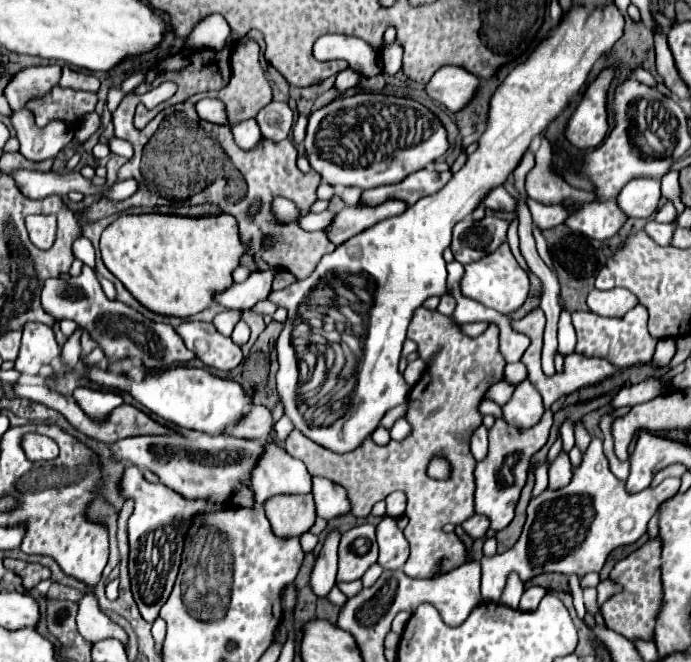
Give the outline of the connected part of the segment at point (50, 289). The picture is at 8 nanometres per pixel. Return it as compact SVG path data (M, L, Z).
M88 266L82 268L80 276L62 274L62 278L48 278L42 288L42 308L54 318L64 316L88 330L106 356L114 360L140 356L148 370L162 370L174 364L186 364L194 358L194 352L184 346L182 338L178 338L172 326L150 322L140 312L134 312L134 308L116 300L108 300L100 288L96 272Z

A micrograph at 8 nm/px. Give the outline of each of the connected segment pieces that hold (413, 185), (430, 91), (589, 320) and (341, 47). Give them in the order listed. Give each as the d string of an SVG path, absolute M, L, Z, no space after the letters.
M428 166L424 170L418 170L410 176L406 176L398 184L364 190L362 192L362 202L374 206L374 204L380 204L380 202L390 200L390 198L400 198L406 204L416 204L422 196L436 194L440 188L444 188L444 184L450 178L452 178L452 172L436 172L434 168Z
M442 66L426 82L426 94L450 112L462 110L478 88L478 78L458 66Z
M636 304L626 316L622 318L602 318L594 312L572 312L572 324L578 336L578 354L584 356L600 356L610 360L610 364L624 368L634 364L648 364L654 356L654 348L658 338L650 336L648 324L648 310L642 304Z
M344 34L322 36L314 44L314 56L318 60L342 58L350 64L352 70L364 76L376 76L382 72L380 56L364 40L354 36L344 36Z

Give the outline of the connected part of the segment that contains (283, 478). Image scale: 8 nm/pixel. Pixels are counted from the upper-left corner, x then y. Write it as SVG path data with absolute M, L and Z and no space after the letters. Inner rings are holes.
M274 428L264 440L262 458L258 460L258 466L250 472L250 488L258 504L274 494L308 494L312 490L306 466L284 450Z

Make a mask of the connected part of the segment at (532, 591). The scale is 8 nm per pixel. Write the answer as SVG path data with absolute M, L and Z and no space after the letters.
M530 586L530 588L526 588L524 594L522 594L522 600L520 600L518 608L520 610L536 610L538 604L540 604L540 600L544 598L544 594L546 594L546 590L542 586Z

